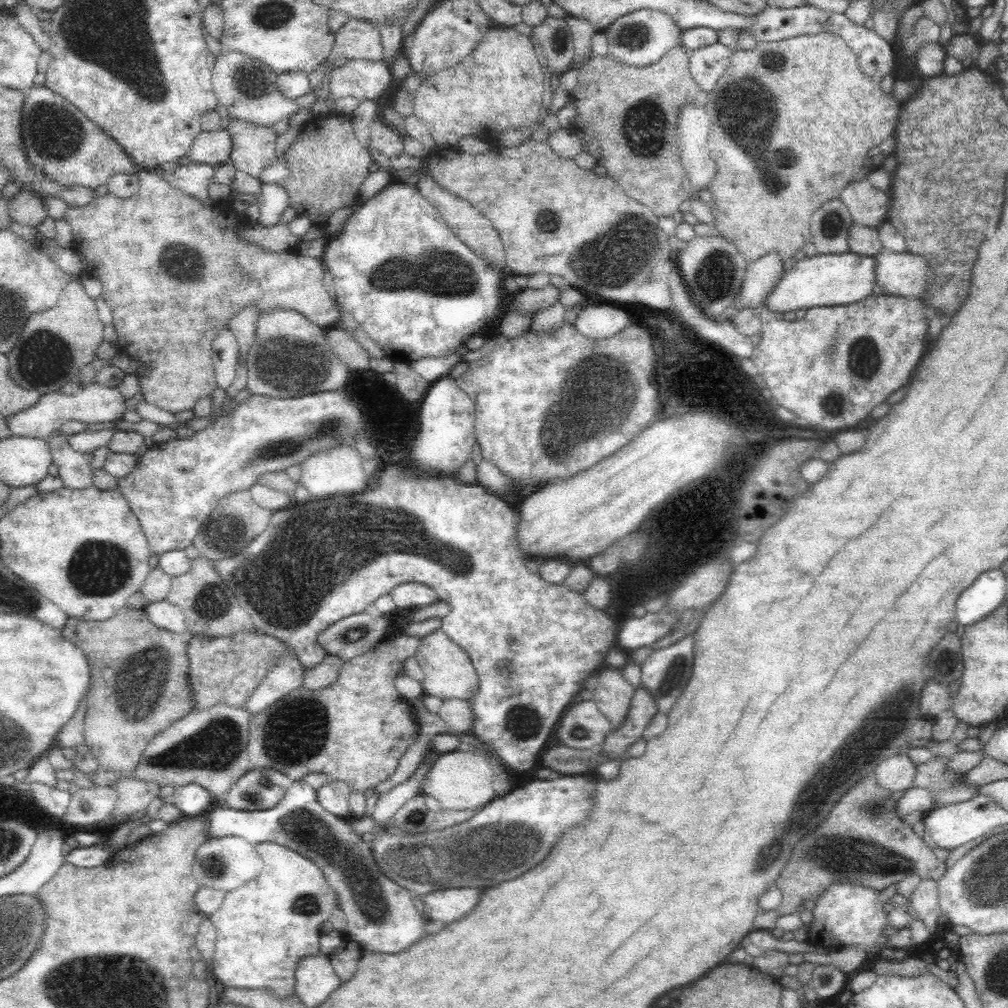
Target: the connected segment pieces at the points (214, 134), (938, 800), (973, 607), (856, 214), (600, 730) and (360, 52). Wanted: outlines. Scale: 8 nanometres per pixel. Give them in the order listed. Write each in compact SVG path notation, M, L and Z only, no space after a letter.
M227 129L200 131L187 156L200 164L211 164L213 167L228 162L232 152L232 139Z
M934 756L924 764L916 765L914 787L926 788L935 807L970 800L978 793L976 784L966 784L963 773L947 770L950 756Z
M1001 570L983 572L960 593L956 602L959 624L974 624L1000 606L1007 591L1006 574Z
M873 174L860 181L850 181L840 191L839 199L847 206L856 224L874 229L888 221L890 194L875 187Z
M586 700L580 703L570 704L562 713L558 728L556 728L556 738L560 744L570 748L587 749L592 746L602 745L606 735L611 732L609 720L599 711L593 700Z
M350 19L336 32L335 45L329 59L350 58L380 61L381 32L377 24Z

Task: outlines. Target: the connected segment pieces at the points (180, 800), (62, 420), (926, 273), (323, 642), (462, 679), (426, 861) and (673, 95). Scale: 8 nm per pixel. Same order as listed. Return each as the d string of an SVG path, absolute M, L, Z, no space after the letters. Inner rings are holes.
M199 784L175 787L171 803L186 817L201 816L213 804L212 796Z
M92 382L86 387L78 388L70 396L60 391L40 395L40 398L32 406L28 405L26 408L20 409L20 412L12 414L5 421L8 423L8 429L12 435L46 440L51 433L59 430L70 420L80 420L86 424L120 420L120 417L123 417L126 412L126 402L117 387Z
M882 250L874 256L876 261L876 284L881 286L886 294L902 297L917 297L921 299L924 288L933 278L930 267L924 257L906 252L890 252Z
M362 611L328 625L328 628L318 633L316 642L328 655L346 660L362 655L374 649L378 643L382 643L388 628L389 616L374 618Z
M442 629L423 636L414 657L424 671L421 682L423 694L442 700L452 698L470 700L477 695L479 680L468 653L452 642Z
M428 749L414 774L401 784L381 794L369 816L375 820L376 824L379 824L379 827L377 825L375 827L377 829L373 832L375 838L370 843L376 864L380 866L382 874L386 874L390 880L407 888L410 892L426 895L438 889L458 888L458 886L482 888L482 886L496 886L498 883L515 879L530 870L532 866L536 866L538 862L542 862L550 854L550 850L554 848L558 838L564 834L564 830L580 824L586 818L586 814L592 810L594 784L593 780L590 780L589 774L560 776L556 780L534 780L534 782L528 782L518 788L514 786L507 794L496 796L489 803L477 809L476 814L468 817L468 820L451 827L424 834L395 834L390 825L390 818L408 799L422 794L420 784L436 756Z
M678 44L665 52L660 60L644 68L621 63L609 52L604 56L592 56L579 68L578 84L570 95L570 102L578 111L576 134L581 139L582 150L596 158L598 170L612 177L630 198L651 208L659 218L672 217L680 203L690 199L690 183L681 163L674 126L680 107L700 103L705 95L690 75L689 52Z

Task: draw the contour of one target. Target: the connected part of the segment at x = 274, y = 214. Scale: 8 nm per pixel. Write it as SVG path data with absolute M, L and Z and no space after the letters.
M270 183L263 184L261 192L261 196L256 199L260 208L260 220L264 226L277 225L290 204L288 191L278 183Z

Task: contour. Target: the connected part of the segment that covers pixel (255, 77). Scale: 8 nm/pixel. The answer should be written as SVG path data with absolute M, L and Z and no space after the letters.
M222 50L216 57L214 68L211 69L211 82L217 102L229 112L231 118L244 122L274 126L283 118L290 117L301 108L276 87L278 74L256 58L250 58L235 50Z

